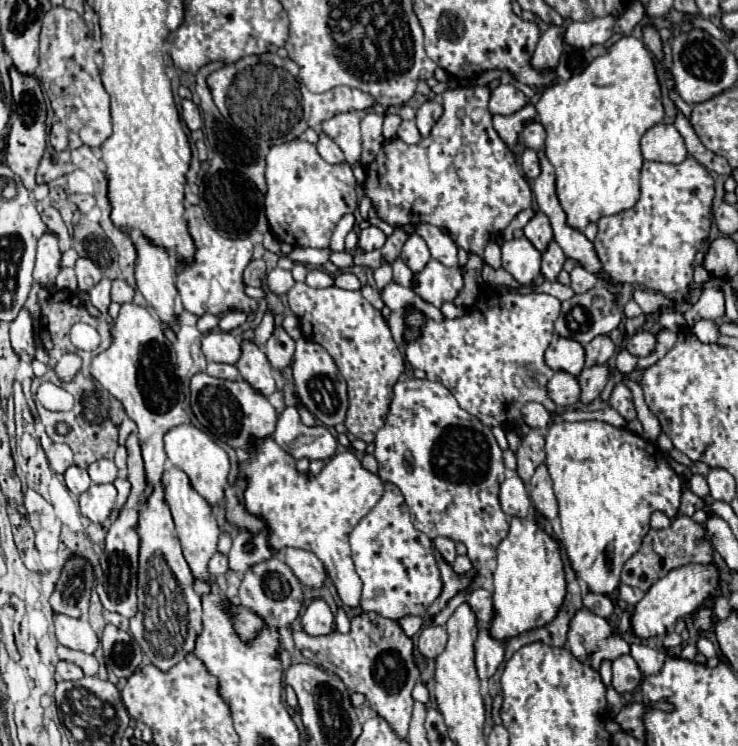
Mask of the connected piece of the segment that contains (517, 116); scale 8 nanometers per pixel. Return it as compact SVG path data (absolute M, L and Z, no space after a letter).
M527 103L521 111L513 113L513 115L493 115L493 127L495 131L501 135L501 139L513 147L517 143L517 137L519 133L523 131L523 127L529 123L529 121L535 121L537 117L537 111L531 103Z

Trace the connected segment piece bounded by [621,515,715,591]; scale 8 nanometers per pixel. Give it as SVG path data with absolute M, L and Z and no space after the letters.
M679 515L667 529L659 529L659 531L651 529L645 535L641 549L625 563L623 573L621 573L621 581L625 585L647 591L657 579L665 577L671 569L677 569L677 567L683 567L689 563L701 563L701 565L715 563L715 551L713 551L709 537L707 537L705 527L695 523L687 515Z

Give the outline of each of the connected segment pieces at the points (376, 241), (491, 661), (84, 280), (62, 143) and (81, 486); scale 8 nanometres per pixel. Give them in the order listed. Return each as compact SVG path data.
M371 225L359 233L359 247L363 251L375 251L375 249L381 249L385 245L385 239L387 239L385 233Z
M479 625L479 635L475 639L475 663L481 681L487 681L503 661L503 641L493 641L489 629Z
M79 259L77 265L75 265L75 271L77 271L77 279L79 279L79 287L77 287L75 293L89 291L103 277L101 271L99 271L99 267L93 261L89 261L89 259Z
M55 123L49 133L49 143L53 145L53 149L65 151L67 149L67 127L63 127L61 123Z
M73 465L73 467L69 467L65 471L65 483L67 483L67 487L69 487L69 491L73 495L81 495L81 493L85 493L89 489L91 479L89 479L89 473L85 469Z

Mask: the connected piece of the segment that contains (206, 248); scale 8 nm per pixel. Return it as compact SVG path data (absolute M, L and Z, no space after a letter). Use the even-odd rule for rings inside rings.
M189 205L185 209L185 219L189 227L189 235L195 243L195 255L191 263L177 265L177 289L183 301L183 309L195 315L211 313L211 315L225 315L229 311L241 313L255 313L255 299L245 295L243 271L247 263L253 259L253 243L249 239L227 239L222 233L212 227L203 213L201 207Z

